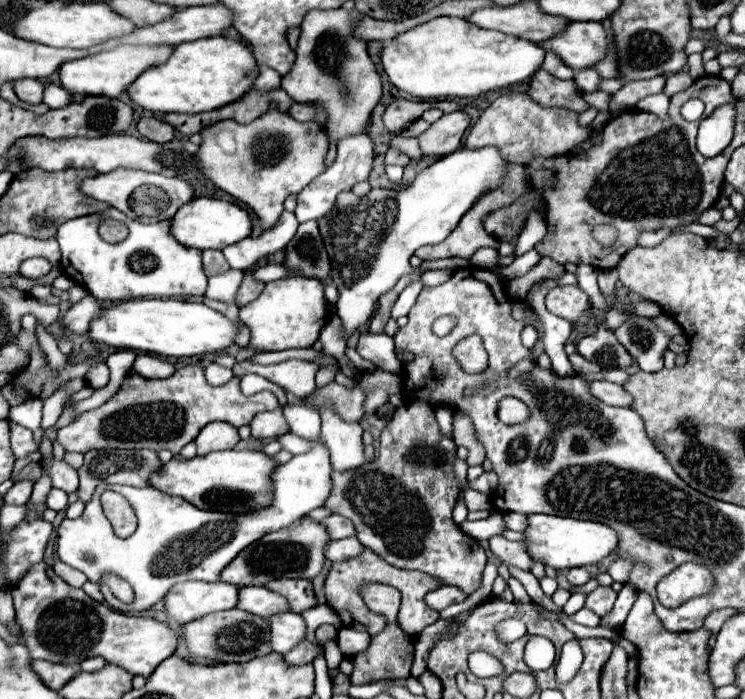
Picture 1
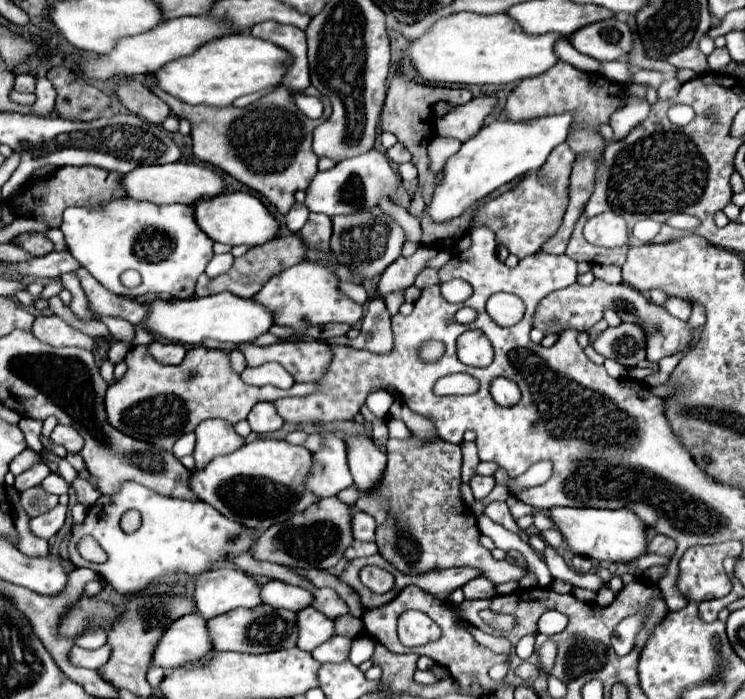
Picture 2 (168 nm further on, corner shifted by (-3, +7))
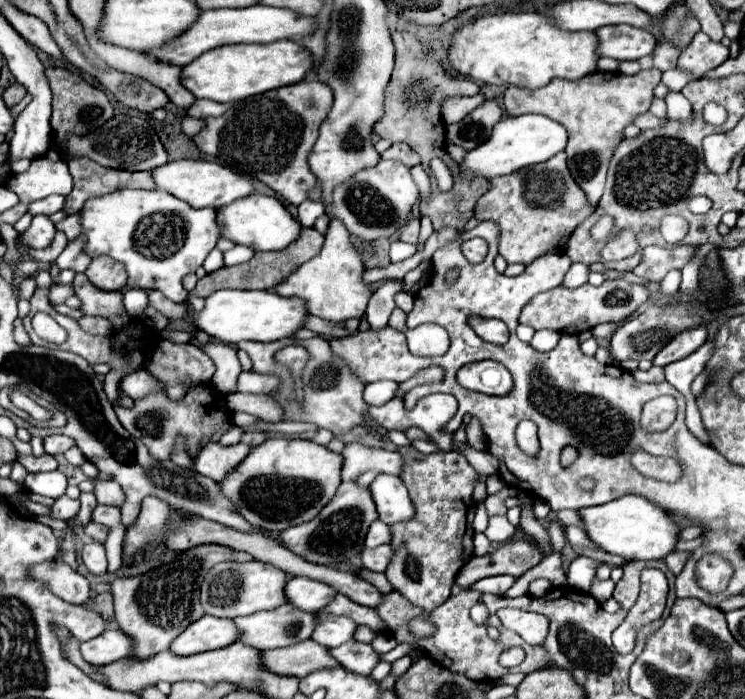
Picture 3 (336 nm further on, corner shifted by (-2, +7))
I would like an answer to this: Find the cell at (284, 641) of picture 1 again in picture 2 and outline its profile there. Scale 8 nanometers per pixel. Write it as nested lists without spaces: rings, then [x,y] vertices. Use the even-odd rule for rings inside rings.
[[[315,607],[299,611],[297,623],[299,623],[297,647],[303,651],[311,651],[335,635],[335,621],[319,613]]]

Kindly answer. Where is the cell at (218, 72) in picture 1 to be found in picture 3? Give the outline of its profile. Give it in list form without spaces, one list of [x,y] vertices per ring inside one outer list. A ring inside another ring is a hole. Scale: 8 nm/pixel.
[[[280,39],[272,43],[238,43],[238,45],[222,45],[202,53],[198,59],[182,67],[180,81],[196,99],[210,99],[218,103],[240,101],[252,95],[266,93],[270,89],[278,89],[284,85],[292,85],[304,79],[304,75],[312,69],[310,53],[306,47]]]

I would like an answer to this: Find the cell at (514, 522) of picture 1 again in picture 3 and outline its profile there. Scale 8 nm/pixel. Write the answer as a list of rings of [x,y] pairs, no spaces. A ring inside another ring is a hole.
[[[568,525],[568,527],[564,527],[564,533],[566,533],[568,543],[572,543],[572,545],[584,545],[584,547],[596,549],[594,543],[588,541],[588,537],[586,537],[586,533],[584,533],[582,527],[578,527],[578,525]]]

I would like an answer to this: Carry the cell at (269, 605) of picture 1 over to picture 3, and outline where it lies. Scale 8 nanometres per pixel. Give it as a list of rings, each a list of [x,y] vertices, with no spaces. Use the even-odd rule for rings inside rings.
[[[292,577],[286,583],[284,593],[288,603],[294,605],[296,609],[302,609],[306,613],[318,613],[330,603],[330,597],[334,597],[336,589],[308,577]],[[306,607],[316,607],[316,609],[306,609]]]

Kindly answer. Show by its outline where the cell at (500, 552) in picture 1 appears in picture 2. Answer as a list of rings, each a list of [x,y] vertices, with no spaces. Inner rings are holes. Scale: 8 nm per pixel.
[[[497,501],[497,503],[491,503],[491,505],[487,505],[487,509],[485,509],[485,515],[487,515],[491,521],[495,521],[495,523],[503,525],[505,529],[519,533],[519,527],[517,527],[517,523],[513,521],[513,517],[511,517],[511,513],[509,513],[509,507],[507,507],[507,503],[499,503],[499,501]]]

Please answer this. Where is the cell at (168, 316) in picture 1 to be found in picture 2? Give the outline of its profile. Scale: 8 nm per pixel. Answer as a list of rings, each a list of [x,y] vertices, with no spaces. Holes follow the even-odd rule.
[[[217,293],[207,297],[193,297],[193,299],[173,299],[173,301],[153,301],[151,313],[143,323],[157,339],[185,343],[185,345],[199,345],[205,337],[229,343],[243,343],[255,341],[259,335],[267,333],[273,325],[271,313],[265,305],[259,305],[255,299],[235,297],[233,293]]]

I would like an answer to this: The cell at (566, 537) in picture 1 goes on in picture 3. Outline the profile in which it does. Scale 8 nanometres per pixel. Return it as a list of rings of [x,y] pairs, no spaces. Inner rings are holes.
[[[624,495],[606,505],[578,509],[578,515],[582,521],[582,529],[586,531],[588,539],[596,543],[596,547],[600,547],[606,553],[620,555],[626,561],[664,559],[668,553],[672,553],[678,541],[680,529],[668,517],[668,513],[638,495]]]

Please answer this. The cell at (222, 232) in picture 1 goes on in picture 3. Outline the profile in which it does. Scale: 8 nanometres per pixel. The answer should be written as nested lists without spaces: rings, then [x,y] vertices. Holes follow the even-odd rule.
[[[252,193],[248,197],[242,197],[230,205],[224,205],[218,209],[216,223],[220,227],[220,235],[224,239],[234,241],[236,245],[252,247],[254,251],[280,251],[288,247],[292,241],[298,239],[300,225],[298,221],[288,213],[288,209],[276,199],[260,193]]]

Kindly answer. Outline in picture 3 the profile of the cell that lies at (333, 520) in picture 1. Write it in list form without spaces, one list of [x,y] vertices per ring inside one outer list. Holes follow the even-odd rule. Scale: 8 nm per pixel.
[[[376,519],[376,521],[368,527],[364,545],[366,545],[366,547],[378,547],[378,545],[388,543],[388,541],[390,541],[390,529],[388,529],[388,525]]]

